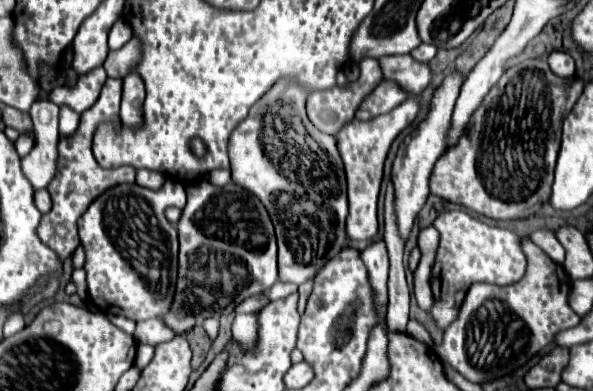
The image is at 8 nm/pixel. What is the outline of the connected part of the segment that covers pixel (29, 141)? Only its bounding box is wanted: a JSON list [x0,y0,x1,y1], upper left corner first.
[16,134,34,156]

